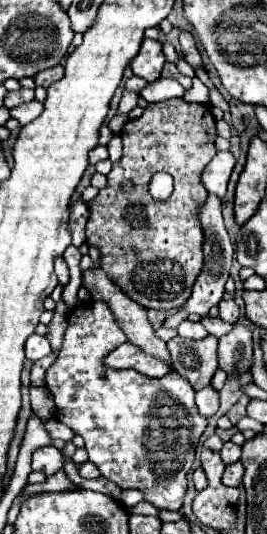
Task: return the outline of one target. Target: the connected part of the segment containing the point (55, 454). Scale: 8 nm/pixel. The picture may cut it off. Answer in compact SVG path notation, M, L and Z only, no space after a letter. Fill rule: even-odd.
M51 446L51 456L43 456L41 462L43 464L31 464L31 466L33 466L35 472L43 472L45 476L51 476L51 474L55 474L57 470L63 468L63 458L61 458L59 450L53 448L53 446Z

